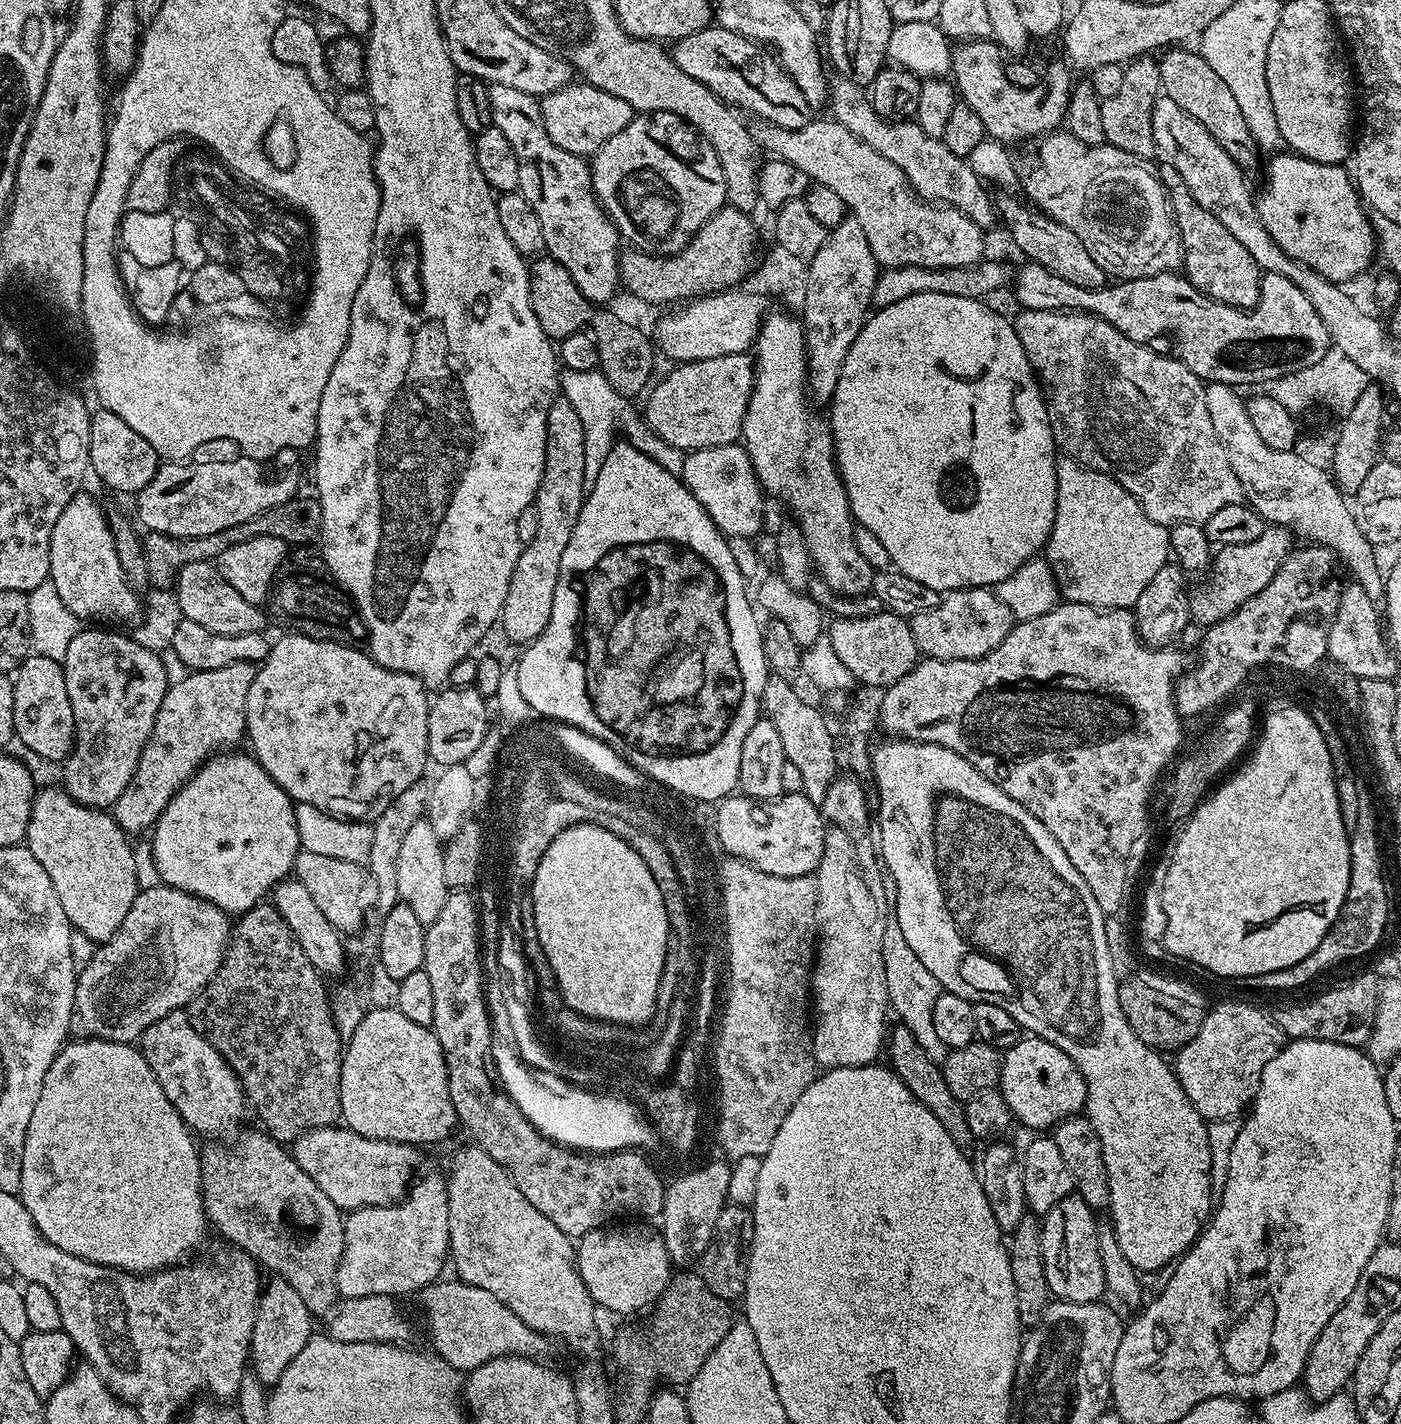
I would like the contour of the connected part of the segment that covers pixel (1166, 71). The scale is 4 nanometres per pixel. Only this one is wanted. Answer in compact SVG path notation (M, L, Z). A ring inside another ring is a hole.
M1172 46L1163 53L1164 57L1159 57L1160 65L1160 86L1163 95L1174 98L1186 114L1198 118L1206 130L1234 158L1234 162L1242 169L1251 170L1262 157L1261 149L1258 147L1255 138L1250 134L1250 126L1246 126L1246 117L1242 115L1242 109L1238 106L1238 101L1234 99L1234 94L1226 87L1226 82L1206 66L1206 62L1200 57L1199 51L1187 52L1187 47Z

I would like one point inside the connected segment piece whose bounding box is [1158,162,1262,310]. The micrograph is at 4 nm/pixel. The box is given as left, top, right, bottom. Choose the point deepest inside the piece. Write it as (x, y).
(1215, 263)

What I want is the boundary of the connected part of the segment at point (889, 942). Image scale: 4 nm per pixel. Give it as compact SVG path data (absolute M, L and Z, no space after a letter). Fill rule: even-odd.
M895 918L889 919L885 926L882 937L882 960L885 963L886 990L891 1011L896 1011L900 1015L899 1023L904 1024L906 1030L910 1030L910 1034L914 1034L918 1046L922 1046L922 1050L930 1054L933 1062L943 1066L950 1049L946 1042L942 1042L938 1030L934 1030L934 1002L938 1002L942 989L938 978L934 978L934 974L926 970L926 966L918 959L918 954L914 954L914 950L906 946L902 926L898 926Z

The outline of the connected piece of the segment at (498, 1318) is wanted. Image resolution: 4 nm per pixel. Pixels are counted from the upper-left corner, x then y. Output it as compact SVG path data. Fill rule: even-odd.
M441 1278L434 1284L427 1284L425 1288L420 1289L418 1299L424 1307L424 1316L428 1319L428 1332L432 1335L431 1347L435 1355L457 1368L461 1374L470 1373L499 1356L540 1354L536 1352L544 1352L550 1347L549 1341L542 1333L530 1330L530 1326L526 1326L526 1322L522 1322L522 1318L518 1318L518 1314L514 1314L510 1306L502 1306L502 1302L494 1298L494 1294L482 1290L482 1286L470 1286L463 1284L458 1278L451 1279Z

